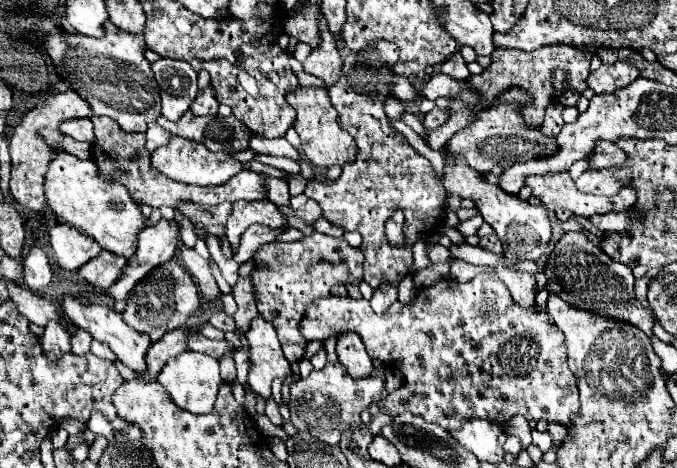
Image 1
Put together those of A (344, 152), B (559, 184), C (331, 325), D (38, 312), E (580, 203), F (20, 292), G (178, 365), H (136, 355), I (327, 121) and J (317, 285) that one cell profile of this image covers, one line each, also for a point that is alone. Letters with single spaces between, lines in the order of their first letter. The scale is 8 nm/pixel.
A I
B E
C
D F
G
H
J

